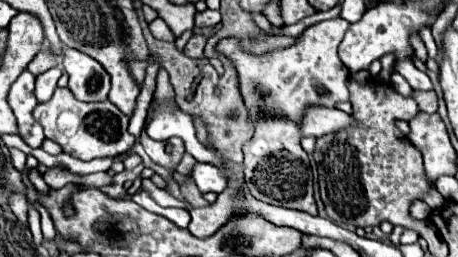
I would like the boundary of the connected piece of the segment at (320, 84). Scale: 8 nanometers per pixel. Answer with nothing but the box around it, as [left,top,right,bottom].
[218,18,348,122]

